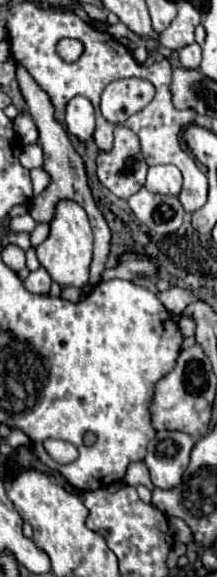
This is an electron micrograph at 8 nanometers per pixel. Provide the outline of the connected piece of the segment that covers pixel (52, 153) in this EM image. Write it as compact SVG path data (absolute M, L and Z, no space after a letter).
M18 67L16 69L16 79L18 79L18 85L20 85L20 91L28 103L28 109L30 109L30 115L38 127L38 133L40 133L40 145L42 145L42 151L44 151L44 169L50 173L52 177L52 183L48 185L48 191L44 191L44 195L38 195L34 197L32 205L30 205L30 215L36 219L36 223L50 223L52 217L54 217L54 209L56 209L56 203L58 201L76 201L78 205L84 207L84 211L88 213L88 219L92 223L92 229L94 229L94 239L98 243L98 253L94 253L94 259L92 259L92 267L90 267L90 283L98 283L100 279L100 273L104 271L106 267L106 259L108 259L108 253L110 253L110 239L112 239L112 231L110 227L106 225L100 209L96 207L94 199L92 199L92 193L90 193L90 187L88 187L88 181L86 181L86 169L84 169L84 161L82 157L74 151L70 139L68 139L68 133L66 129L56 121L54 117L54 111L52 111L52 103L48 103L48 97L44 95L44 91L40 91L40 87L36 87L36 83L32 83L32 77L28 75L28 71L24 71L24 67Z

